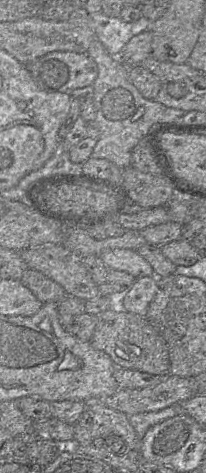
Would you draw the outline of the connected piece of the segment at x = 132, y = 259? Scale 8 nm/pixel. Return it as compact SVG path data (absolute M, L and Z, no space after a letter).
M107 249L99 257L108 269L125 271L135 278L154 276L151 264L134 249Z

